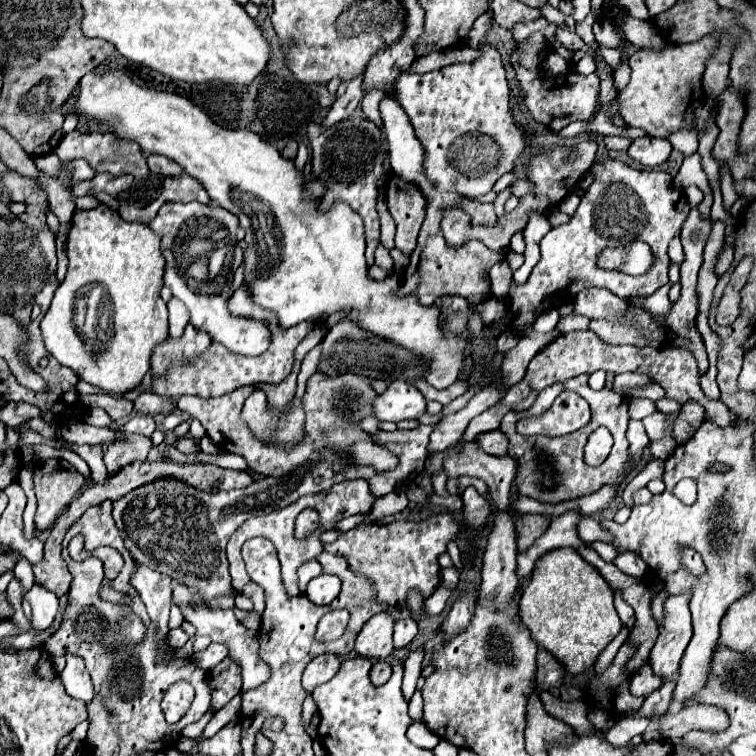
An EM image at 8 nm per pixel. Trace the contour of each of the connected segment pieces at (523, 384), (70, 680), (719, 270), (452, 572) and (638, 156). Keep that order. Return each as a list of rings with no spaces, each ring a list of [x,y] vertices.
[[[575,330],[569,334],[561,334],[557,340],[553,340],[547,348],[543,348],[541,352],[537,352],[537,356],[529,362],[527,368],[527,376],[511,386],[507,390],[507,394],[501,398],[501,402],[497,402],[493,408],[481,412],[477,418],[473,418],[465,430],[465,438],[473,440],[475,436],[479,436],[481,432],[491,432],[499,428],[501,418],[511,410],[511,406],[515,402],[523,402],[529,394],[531,388],[535,388],[537,392],[541,392],[543,388],[557,384],[557,382],[565,382],[573,376],[579,374],[593,374],[595,370],[605,370],[611,374],[621,374],[621,372],[641,372],[645,376],[649,376],[653,382],[657,382],[665,394],[669,394],[667,398],[677,400],[679,404],[685,402],[697,402],[705,408],[705,418],[719,426],[719,428],[727,428],[727,426],[737,426],[739,418],[721,402],[721,400],[709,400],[701,386],[699,386],[699,376],[697,376],[697,362],[693,360],[693,356],[689,356],[689,352],[685,352],[683,348],[667,348],[667,350],[653,350],[653,348],[631,348],[631,346],[611,346],[601,342],[591,330]]]
[[[67,656],[67,666],[61,672],[61,680],[65,686],[65,692],[71,698],[83,700],[83,702],[91,702],[95,696],[89,672],[83,664],[83,660],[77,660],[77,656]]]
[[[725,244],[723,250],[721,250],[721,254],[719,254],[719,258],[717,258],[715,274],[717,274],[717,276],[723,276],[723,274],[729,270],[731,262],[733,262],[733,248],[731,248],[729,244]]]
[[[449,568],[449,570],[443,570],[441,572],[441,586],[447,586],[451,590],[455,590],[461,582],[461,574],[463,570],[457,570],[457,568]]]
[[[645,136],[645,138],[633,140],[633,144],[627,152],[633,160],[637,160],[643,166],[659,166],[669,158],[671,144],[667,140],[661,140],[661,138]]]

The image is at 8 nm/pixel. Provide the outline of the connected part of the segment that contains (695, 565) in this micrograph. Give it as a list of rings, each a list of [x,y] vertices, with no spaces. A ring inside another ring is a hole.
[[[683,548],[681,560],[683,560],[685,568],[689,568],[689,572],[701,572],[701,568],[703,568],[701,556],[697,556],[697,552],[693,552],[691,548]]]

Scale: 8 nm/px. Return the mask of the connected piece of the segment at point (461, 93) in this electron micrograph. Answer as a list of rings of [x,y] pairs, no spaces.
[[[491,44],[479,46],[481,56],[473,62],[459,62],[445,66],[429,74],[403,74],[393,84],[393,94],[405,114],[409,116],[415,136],[423,144],[425,160],[423,170],[427,180],[439,192],[457,192],[467,198],[483,196],[491,192],[493,184],[505,174],[511,172],[517,158],[525,148],[525,134],[511,120],[509,112],[509,86],[505,80],[505,68],[499,52]]]

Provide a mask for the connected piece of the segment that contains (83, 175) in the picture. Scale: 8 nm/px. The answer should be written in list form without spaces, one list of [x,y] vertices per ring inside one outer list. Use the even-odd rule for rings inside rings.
[[[70,160],[69,164],[72,167],[73,180],[75,182],[91,180],[91,178],[95,176],[93,168],[89,168],[89,166],[85,164],[85,160]]]

